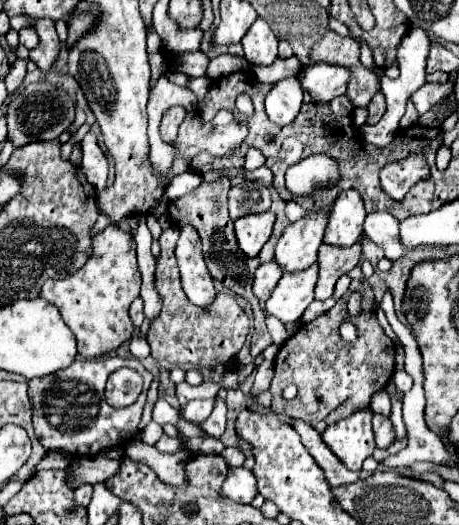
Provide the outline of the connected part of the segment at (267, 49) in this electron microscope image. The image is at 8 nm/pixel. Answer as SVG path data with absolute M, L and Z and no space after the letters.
M256 20L246 36L242 38L244 46L244 56L252 64L258 66L270 66L278 58L278 38L274 32L268 28L266 20Z

